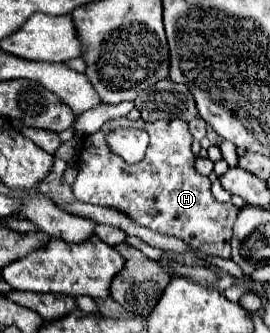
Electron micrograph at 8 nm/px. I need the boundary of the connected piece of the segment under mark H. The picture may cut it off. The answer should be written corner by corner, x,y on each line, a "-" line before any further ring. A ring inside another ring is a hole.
127,117
115,119
115,121
107,121
97,133
85,137
79,159
77,159
77,181
73,185
73,193
79,201
85,203
93,203
93,205
103,205
103,207
113,207
119,209
121,213
125,213
133,223
141,225
141,227
149,227
157,233
165,233
165,235
173,235
183,239
185,243
189,243
191,247
209,253
209,255
217,255
223,259
231,257
231,225
235,223
235,213
239,211
231,201
229,203
219,203
213,193
211,193
211,181
203,175
199,175
195,171
195,155
191,151
191,143
193,137
189,133
189,127
185,121
153,121
147,123
143,119
137,121
129,121
-
119,127
139,127
145,129
151,137
149,147
147,147
147,155
141,163
137,165
127,165
121,157
117,157
115,153
109,151
109,147
105,145
105,135

